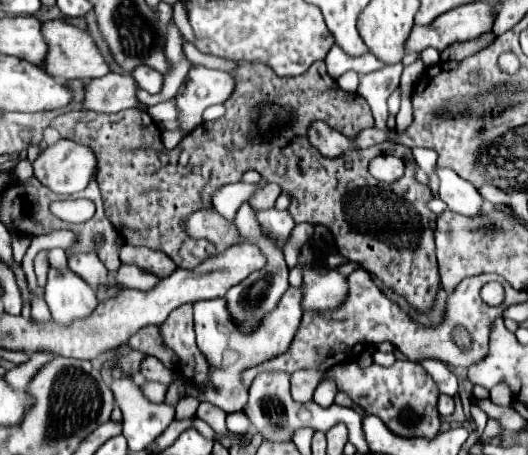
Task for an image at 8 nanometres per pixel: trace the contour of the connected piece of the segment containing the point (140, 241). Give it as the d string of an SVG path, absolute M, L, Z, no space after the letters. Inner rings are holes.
M233 61L237 65L235 71L231 71L233 79L235 79L235 93L231 99L225 101L225 115L217 121L213 121L213 127L211 123L205 123L205 125L199 125L197 129L193 129L189 135L185 135L181 139L181 143L173 149L173 151L167 151L165 147L162 147L161 142L161 130L155 122L151 122L151 117L147 115L147 111L143 109L125 109L125 111L119 111L115 115L111 113L97 113L97 111L69 111L69 113L63 113L59 115L51 127L55 127L61 137L65 139L71 139L71 141L77 141L77 143L83 143L83 145L89 145L95 155L97 155L97 183L99 183L99 189L101 189L101 195L103 195L103 201L105 201L105 213L109 217L109 221L113 223L113 227L117 229L117 233L127 241L127 245L143 245L143 247L149 247L149 249L155 249L155 251L163 251L165 255L169 255L177 267L185 267L185 269L191 269L195 265L199 265L201 261L205 261L209 255L213 255L217 249L215 245L211 245L209 241L195 241L191 237L187 237L183 233L183 229L179 227L179 223L193 211L201 209L201 207L211 207L211 193L215 189L219 189L221 185L227 185L227 183L237 183L241 179L241 175L249 169L255 169L261 173L261 177L265 181L273 181L277 185L281 185L283 191L291 193L291 205L289 205L289 213L293 215L293 219L296 223L307 222L311 225L325 225L333 237L335 237L335 243L337 243L337 249L341 251L341 255L345 255L349 261L357 261L365 267L365 271L369 273L375 273L387 287L391 287L395 293L403 295L407 299L407 303L411 303L413 307L417 309L427 309L433 305L435 301L435 293L437 293L437 285L435 285L435 271L437 271L437 259L435 259L435 243L433 243L433 229L435 229L435 215L427 209L427 201L431 199L431 191L423 185L419 185L413 177L413 157L411 157L411 151L403 145L387 145L387 147L393 147L391 155L397 155L399 159L405 161L405 175L393 183L381 183L377 179L373 179L369 175L369 161L373 157L377 157L377 153L381 153L381 147L385 145L373 145L373 147L367 147L367 149L349 149L345 155L339 155L337 159L325 159L325 155L321 155L311 143L309 143L309 137L307 137L307 131L309 131L309 125L313 121L325 121L329 127L333 127L335 131L341 131L347 139L355 139L363 129L367 127L373 127L373 115L369 111L369 105L365 103L365 99L361 99L361 95L357 93L347 93L343 89L339 89L337 81L331 79L325 71L325 63L323 61L317 61L313 63L313 67L309 67L309 71L305 71L305 75L297 75L297 77L279 77L273 73L273 69L269 65L263 65L263 63L247 63L247 61Z

